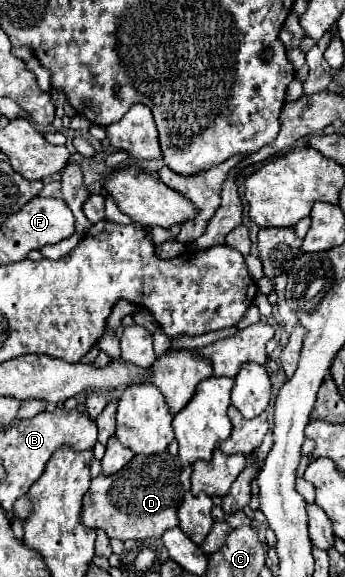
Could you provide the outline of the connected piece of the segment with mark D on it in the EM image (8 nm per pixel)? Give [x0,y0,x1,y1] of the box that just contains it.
[82,452,192,540]

